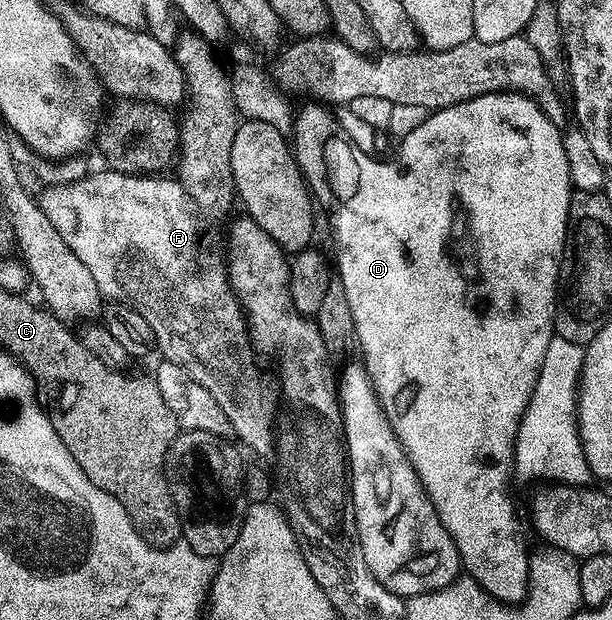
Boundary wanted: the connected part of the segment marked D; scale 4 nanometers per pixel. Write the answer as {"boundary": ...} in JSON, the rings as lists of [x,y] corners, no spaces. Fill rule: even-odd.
{"boundary":[[[500,92],[498,94],[482,94],[476,98],[470,98],[468,102],[458,102],[444,110],[437,110],[426,115],[424,122],[419,122],[407,135],[403,138],[403,143],[399,146],[399,166],[390,166],[387,162],[378,162],[378,157],[361,152],[361,148],[357,148],[351,139],[347,137],[347,133],[341,128],[338,117],[334,113],[330,114],[326,105],[320,104],[318,101],[311,100],[308,106],[303,106],[294,111],[293,114],[293,153],[295,163],[303,171],[303,177],[307,179],[308,187],[312,191],[331,190],[331,194],[335,197],[335,211],[331,214],[331,226],[335,229],[335,246],[339,249],[339,270],[337,266],[337,277],[344,284],[346,299],[349,300],[349,309],[352,313],[354,324],[354,341],[359,341],[359,350],[361,361],[367,369],[367,374],[371,377],[375,391],[379,396],[379,402],[383,405],[388,420],[393,424],[395,435],[401,440],[404,452],[407,453],[407,459],[413,464],[413,468],[417,472],[435,511],[437,512],[441,524],[445,524],[445,528],[449,532],[449,536],[453,536],[453,542],[457,544],[457,552],[462,569],[465,571],[466,577],[473,579],[487,595],[495,601],[502,604],[522,603],[527,596],[527,584],[531,577],[531,558],[527,554],[527,538],[523,535],[523,526],[519,523],[519,518],[515,515],[515,502],[511,499],[511,478],[513,479],[513,471],[515,468],[515,434],[519,431],[519,421],[525,412],[525,408],[531,399],[533,388],[537,384],[537,376],[541,372],[541,364],[545,360],[545,348],[549,348],[549,340],[555,334],[555,308],[557,305],[557,295],[559,293],[559,268],[563,256],[563,249],[567,243],[567,221],[569,220],[569,210],[571,208],[571,199],[573,197],[573,187],[571,184],[571,176],[569,174],[569,160],[565,156],[565,144],[563,143],[563,134],[560,127],[553,124],[553,120],[549,120],[549,116],[545,116],[545,112],[541,110],[535,99],[523,92]],[[439,146],[459,146],[459,175],[452,182],[439,182],[439,170],[443,170],[447,166],[447,158],[443,154],[439,154]]]}

